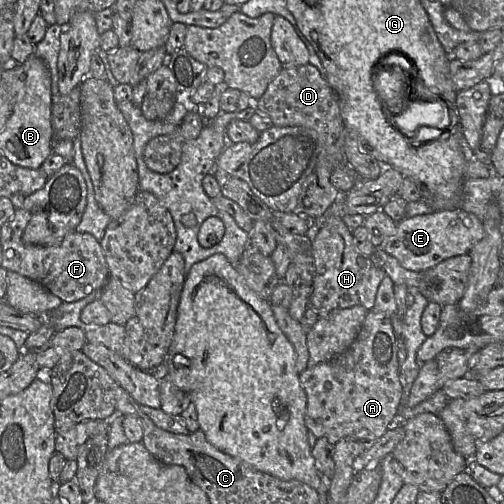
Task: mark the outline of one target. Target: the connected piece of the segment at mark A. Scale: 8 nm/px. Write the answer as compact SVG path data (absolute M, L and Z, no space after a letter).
M368 311L352 345L341 355L307 368L299 374L299 380L307 395L305 424L315 437L324 437L333 446L344 438L360 440L368 445L378 440L397 423L403 393L397 337L390 318L383 312Z

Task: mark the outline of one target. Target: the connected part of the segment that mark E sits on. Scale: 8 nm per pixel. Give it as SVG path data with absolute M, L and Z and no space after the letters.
M457 208L405 217L397 224L396 232L378 247L396 258L404 268L423 272L450 257L469 254L471 248L484 235L485 231L480 219L473 213Z

